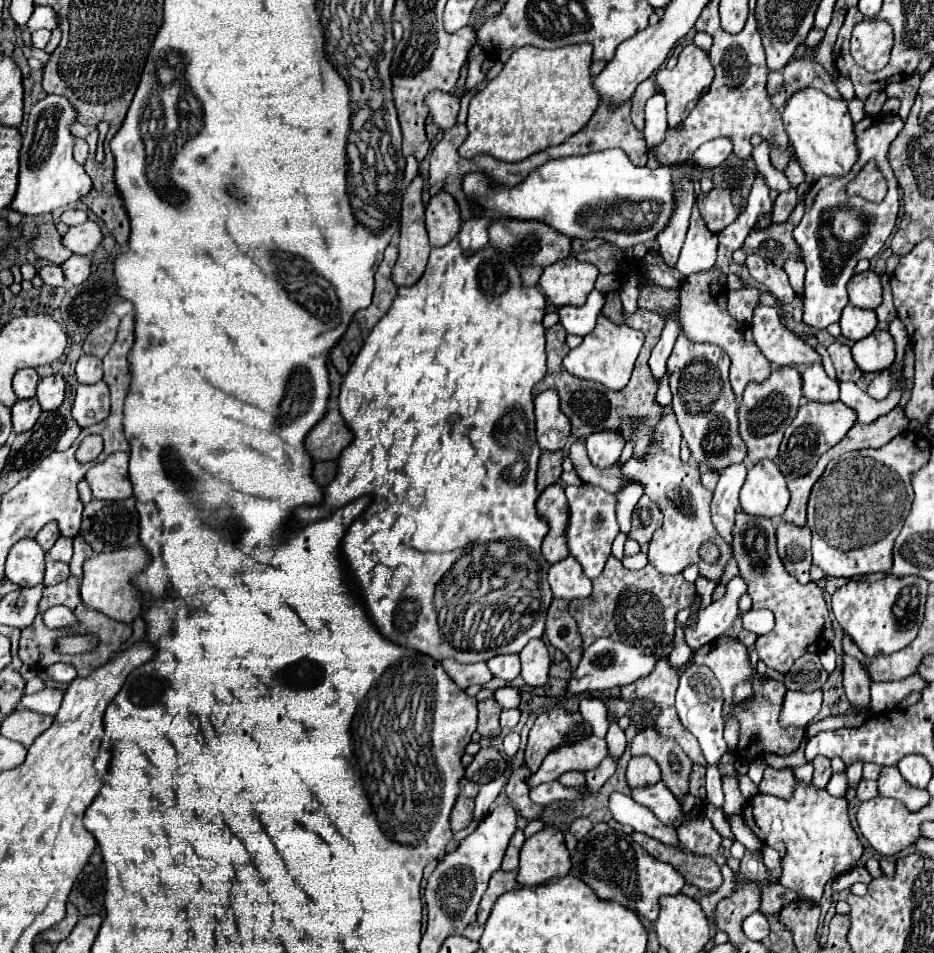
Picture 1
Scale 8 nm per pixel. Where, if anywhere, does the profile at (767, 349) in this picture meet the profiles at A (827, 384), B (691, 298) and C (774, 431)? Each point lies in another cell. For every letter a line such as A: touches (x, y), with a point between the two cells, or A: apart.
A: touches (812, 363)
B: touches (757, 346)
C: touches (789, 365)

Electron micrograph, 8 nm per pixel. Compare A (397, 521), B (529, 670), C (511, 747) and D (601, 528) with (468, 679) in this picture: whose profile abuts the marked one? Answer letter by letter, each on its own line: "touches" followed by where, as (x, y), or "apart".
A: touches (461, 662)
B: apart
C: apart
D: apart

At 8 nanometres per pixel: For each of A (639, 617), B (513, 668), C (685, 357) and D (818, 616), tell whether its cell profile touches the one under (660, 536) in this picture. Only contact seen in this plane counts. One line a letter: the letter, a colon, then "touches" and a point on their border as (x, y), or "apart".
A: touches (661, 572)
B: apart
C: touches (676, 421)
D: touches (732, 550)

